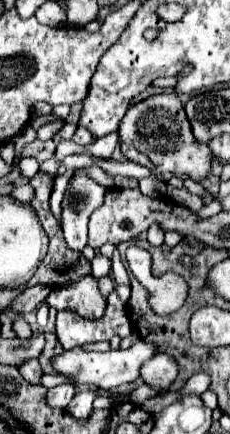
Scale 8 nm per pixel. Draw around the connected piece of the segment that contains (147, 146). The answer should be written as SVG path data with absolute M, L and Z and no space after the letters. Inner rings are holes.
M159 94L129 106L119 126L119 146L121 152L131 162L151 168L153 174L157 176L175 172L175 174L187 174L197 182L201 182L207 176L209 162L213 158L209 146L195 140L189 122L185 122L185 110L177 94ZM151 114L153 122L149 122L149 126L139 126L141 120L147 120Z

